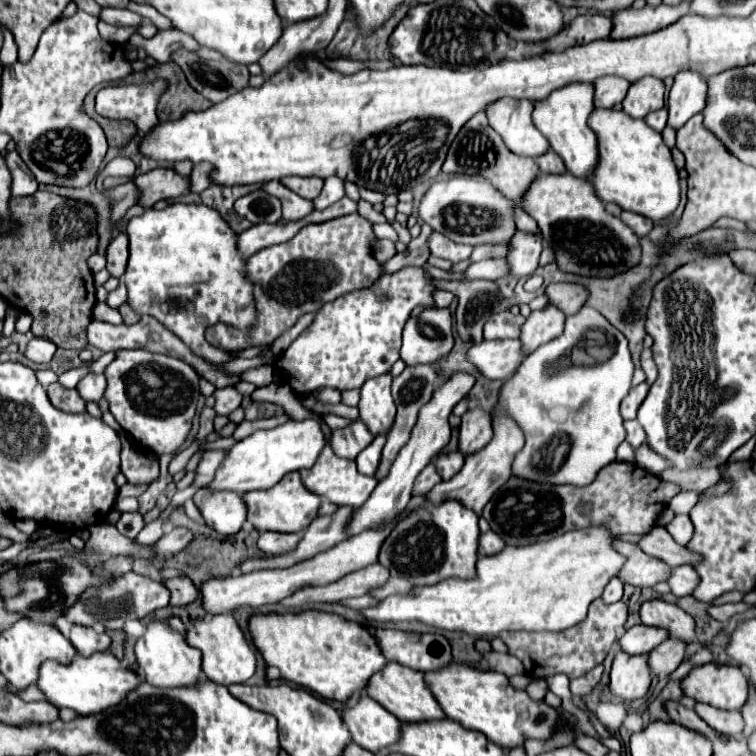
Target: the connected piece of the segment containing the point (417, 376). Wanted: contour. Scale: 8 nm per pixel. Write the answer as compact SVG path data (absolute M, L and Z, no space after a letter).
M410 365L406 367L398 377L394 377L392 381L392 397L394 397L394 403L398 407L398 413L394 417L394 423L386 435L386 445L382 449L382 461L380 461L380 467L378 467L378 473L376 473L376 479L380 479L380 475L384 475L384 471L388 471L388 467L392 465L392 459L396 457L396 453L400 451L400 447L408 441L408 435L416 423L416 417L418 417L418 411L422 405L426 405L434 393L434 387L436 387L436 381L438 381L438 367L436 365Z

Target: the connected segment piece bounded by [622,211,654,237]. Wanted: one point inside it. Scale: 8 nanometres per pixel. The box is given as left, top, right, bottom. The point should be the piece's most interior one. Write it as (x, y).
(642, 226)

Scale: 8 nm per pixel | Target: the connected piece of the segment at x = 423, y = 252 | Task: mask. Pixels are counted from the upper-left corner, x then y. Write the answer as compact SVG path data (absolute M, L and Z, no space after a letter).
M422 225L422 233L416 239L410 241L410 245L408 245L408 249L404 253L398 253L392 259L388 259L386 263L382 263L382 271L384 271L382 275L400 271L402 267L408 267L408 265L422 267L426 263L428 255L430 255L428 245L426 245L426 239L428 239L430 233L432 233L432 229L428 225Z

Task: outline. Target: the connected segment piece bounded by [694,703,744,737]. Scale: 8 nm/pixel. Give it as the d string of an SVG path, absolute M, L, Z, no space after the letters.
M696 703L694 711L696 711L710 727L716 727L716 731L726 733L726 735L736 735L736 737L742 735L744 721L742 721L742 715L740 715L738 711L728 713L728 711L720 711L720 709L710 707L710 705L704 705L704 703Z

